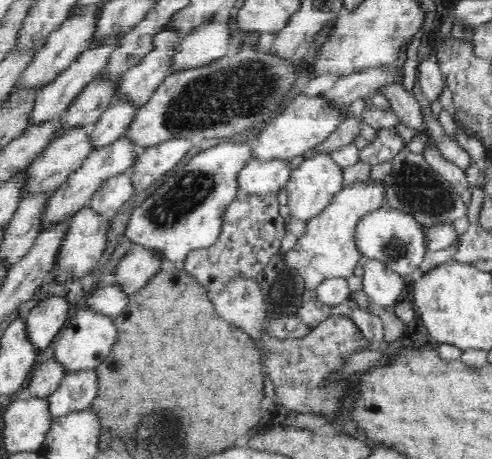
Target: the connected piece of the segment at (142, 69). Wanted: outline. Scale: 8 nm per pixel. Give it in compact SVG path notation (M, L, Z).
M172 29L158 33L152 41L153 50L145 55L138 65L123 73L118 96L134 100L134 104L143 106L158 86L172 73L174 57L178 55L181 35Z

